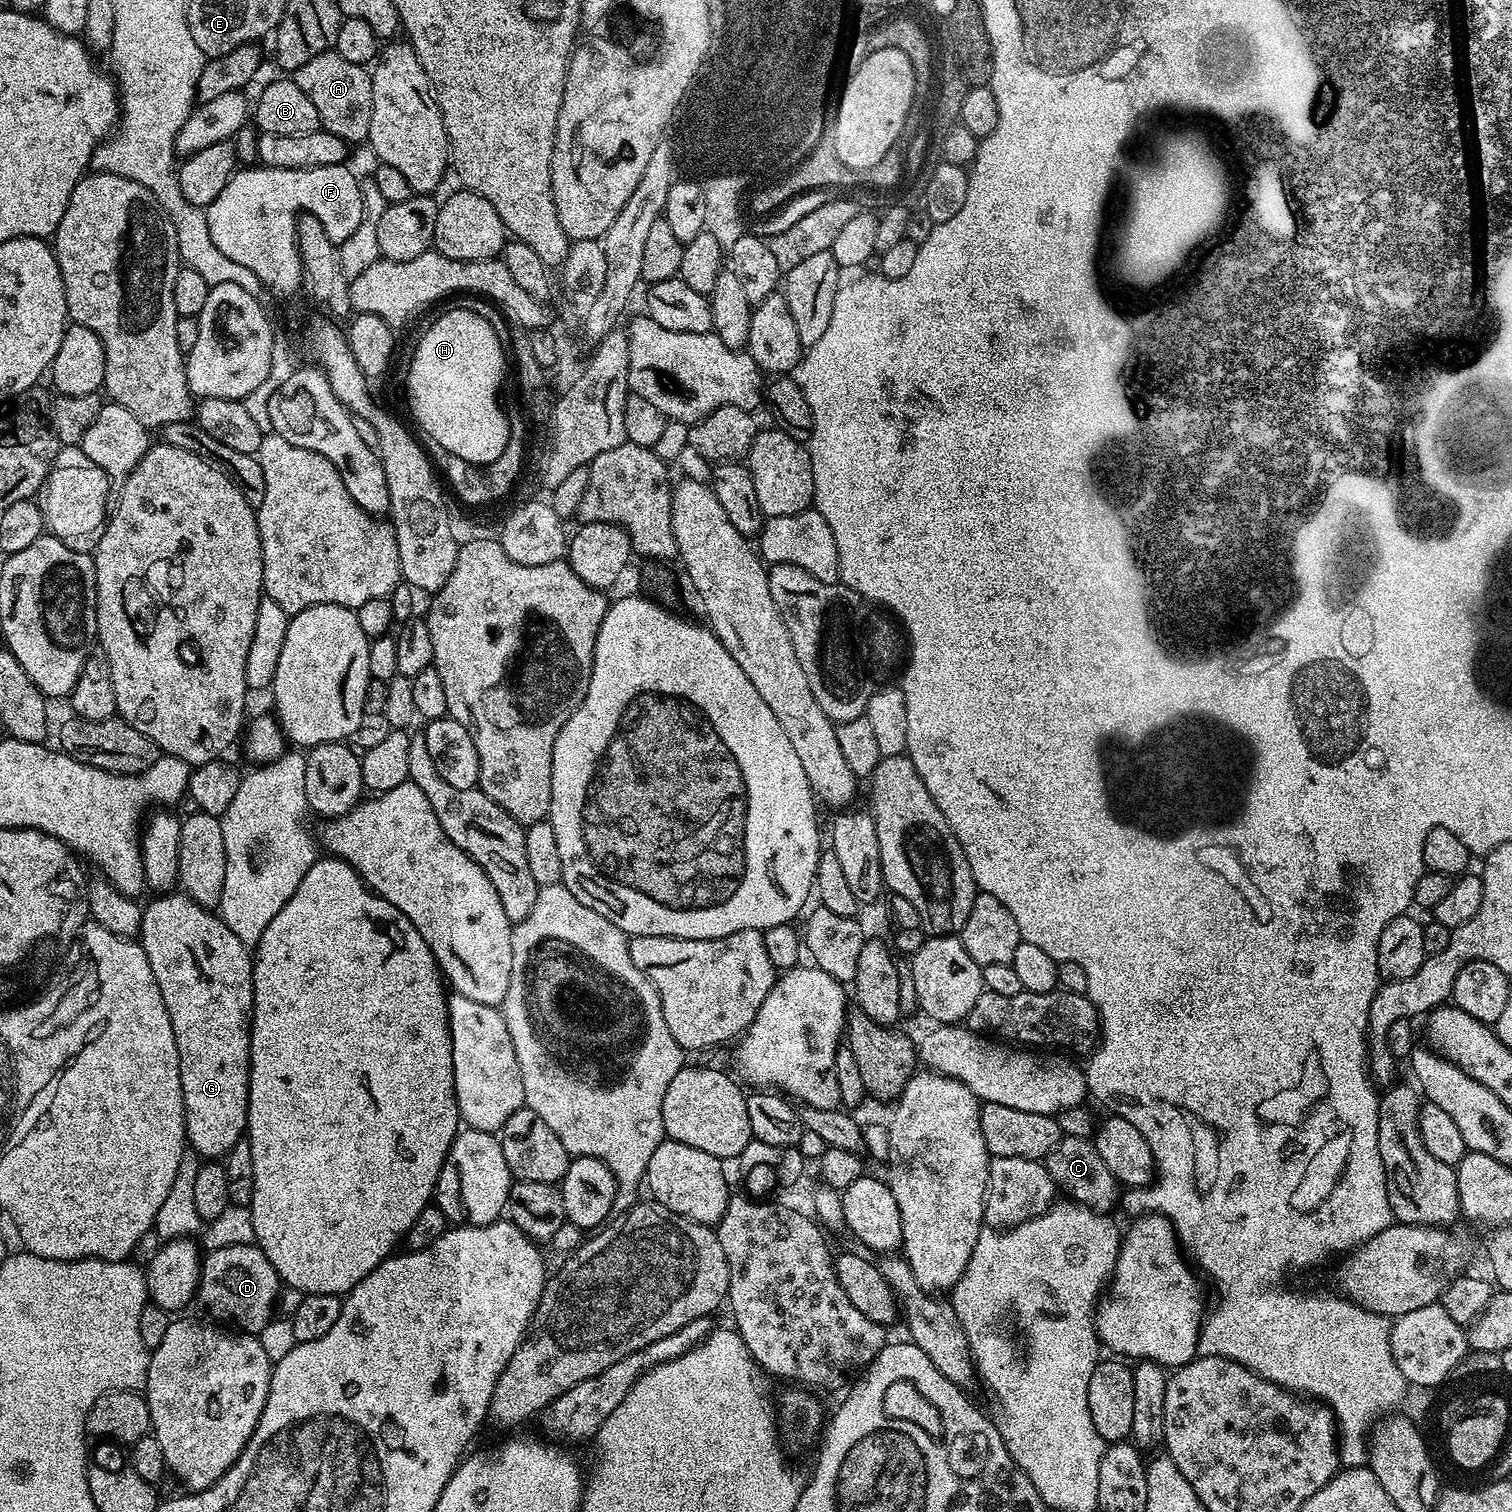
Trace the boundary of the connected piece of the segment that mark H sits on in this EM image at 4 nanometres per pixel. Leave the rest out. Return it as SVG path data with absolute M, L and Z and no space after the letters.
M452 308L427 325L418 346L416 364L410 364L412 377L406 382L412 387L412 408L416 408L420 424L424 424L444 448L452 448L452 452L460 452L460 456L468 456L468 460L492 460L492 456L504 448L504 420L500 420L500 412L496 412L496 380L506 380L505 341L498 338L497 330L488 324L487 315L479 316L472 308Z

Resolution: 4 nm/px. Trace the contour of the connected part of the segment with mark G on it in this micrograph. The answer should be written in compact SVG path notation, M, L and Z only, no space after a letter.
M160 894L152 899L156 900L143 905L144 913L138 942L143 946L146 958L150 962L150 970L154 970L154 982L158 982L158 990L162 990L162 1002L166 1002L166 1014L170 1014L170 1026L174 1026L174 1042L178 1042L186 1140L191 1151L201 1158L224 1158L235 1143L245 1135L248 1126L248 1063L252 1060L250 1017L252 1015L252 962L254 956L249 945L238 942L234 930L230 930L230 926L226 926L226 922L221 920L213 909L203 908L201 904L183 894Z

